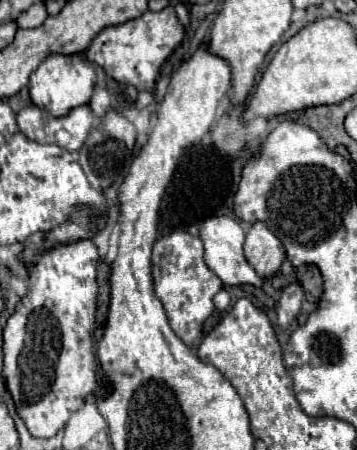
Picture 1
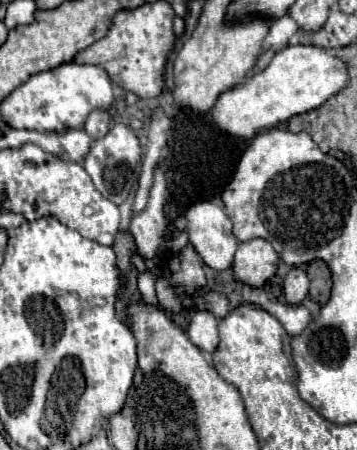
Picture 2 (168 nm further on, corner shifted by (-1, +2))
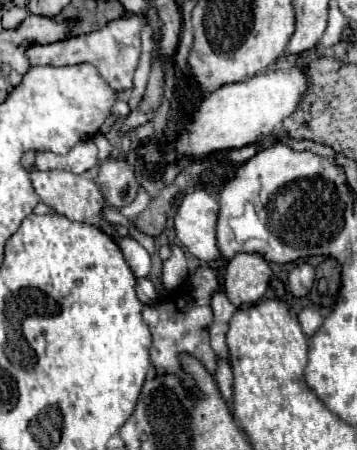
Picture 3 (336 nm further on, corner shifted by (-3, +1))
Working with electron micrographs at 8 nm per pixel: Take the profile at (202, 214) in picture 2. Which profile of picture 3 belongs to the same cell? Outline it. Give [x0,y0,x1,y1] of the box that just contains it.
[175,190,221,262]

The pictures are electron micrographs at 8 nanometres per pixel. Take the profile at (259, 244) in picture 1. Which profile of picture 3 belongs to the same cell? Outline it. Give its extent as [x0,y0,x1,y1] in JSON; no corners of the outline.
[225,252,271,304]

